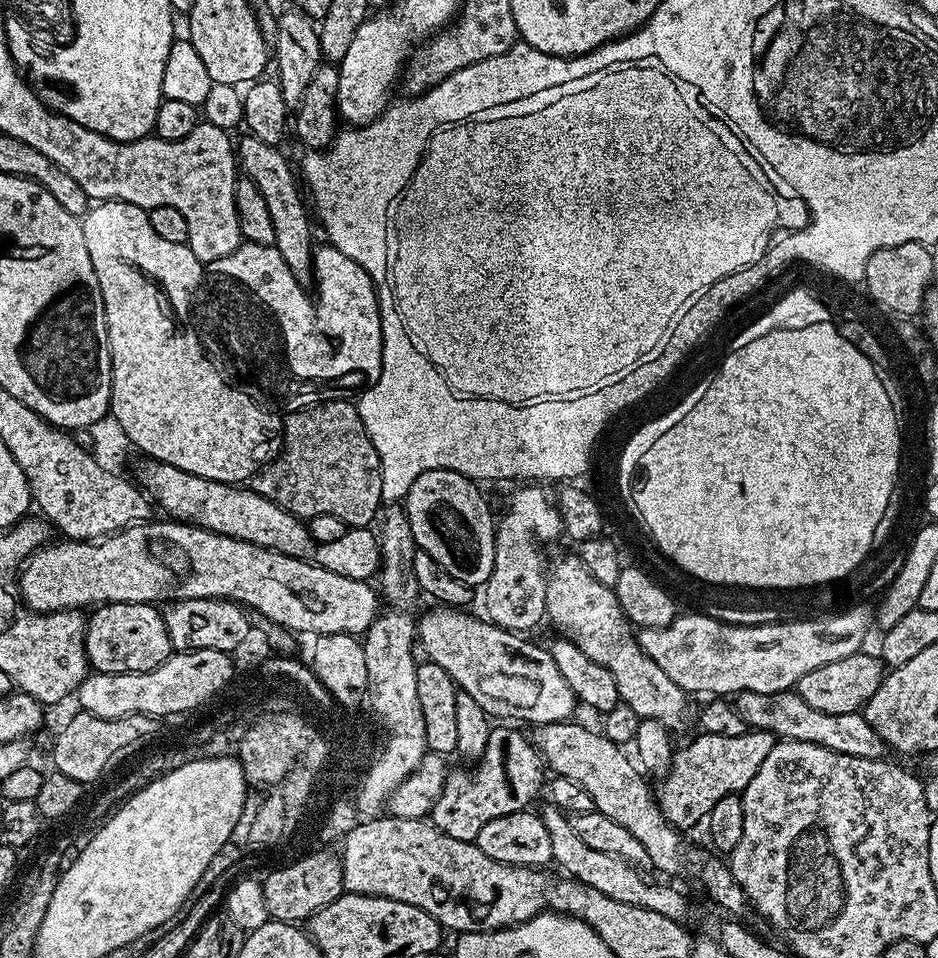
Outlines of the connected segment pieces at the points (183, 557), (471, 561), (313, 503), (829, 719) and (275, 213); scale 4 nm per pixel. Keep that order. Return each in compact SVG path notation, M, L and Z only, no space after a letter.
M171 518L164 520L149 519L147 522L137 522L129 528L123 528L121 532L113 532L102 540L69 540L65 539L64 544L49 542L43 548L32 553L24 561L19 573L18 583L20 595L25 604L34 612L66 612L69 610L87 609L87 604L99 606L102 604L156 604L163 602L175 602L177 600L235 600L237 604L245 609L257 612L260 616L265 616L268 624L277 624L280 628L287 628L293 634L300 632L312 632L313 637L333 636L342 634L343 636L363 637L368 627L375 622L376 617L382 612L382 600L378 595L377 589L369 581L355 580L354 578L342 578L342 574L334 574L331 570L326 570L322 566L313 564L311 560L299 560L293 556L287 556L281 552L274 551L273 548L263 548L257 544L251 544L245 540L239 540L233 536L223 536L217 532L209 532L208 529L199 527L187 522L177 522Z
M445 468L426 470L426 474L414 476L414 486L410 486L407 496L404 497L402 509L407 516L410 530L413 531L414 542L419 551L430 554L430 558L434 558L434 562L438 562L438 566L442 566L442 570L446 570L446 574L458 578L458 582L483 586L487 584L490 574L494 570L497 521L494 516L492 520L492 512L488 509L483 494L476 488L479 487L473 481L454 470Z
M351 399L321 400L308 408L295 409L283 417L284 441L278 455L252 475L250 487L290 514L311 518L330 514L346 526L367 528L382 512L382 466L378 450L366 430L360 409Z
M794 690L774 694L737 692L734 696L734 703L738 714L742 714L742 718L748 723L749 729L770 732L773 736L785 740L826 746L838 754L850 754L854 758L885 759L884 740L878 738L874 726L870 726L867 715L860 712L822 714L822 710L814 710L814 706L802 702L802 698Z
M247 134L241 136L241 140L238 140L234 148L238 168L247 180L254 182L254 186L258 186L258 191L261 192L266 206L270 209L270 218L274 221L274 246L278 254L282 254L282 262L290 266L290 274L294 274L296 281L305 286L311 285L314 280L312 224L308 221L310 210L309 207L307 210L304 206L305 197L302 195L297 173L293 165L292 168L288 165L287 158L279 152L281 149L277 145L267 144L262 142L262 138L254 138Z

